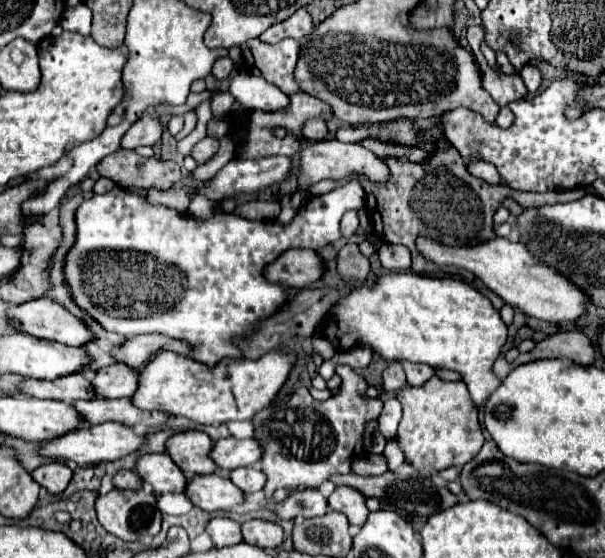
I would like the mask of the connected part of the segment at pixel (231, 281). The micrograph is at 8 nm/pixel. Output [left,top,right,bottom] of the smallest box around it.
[64,181,364,365]

